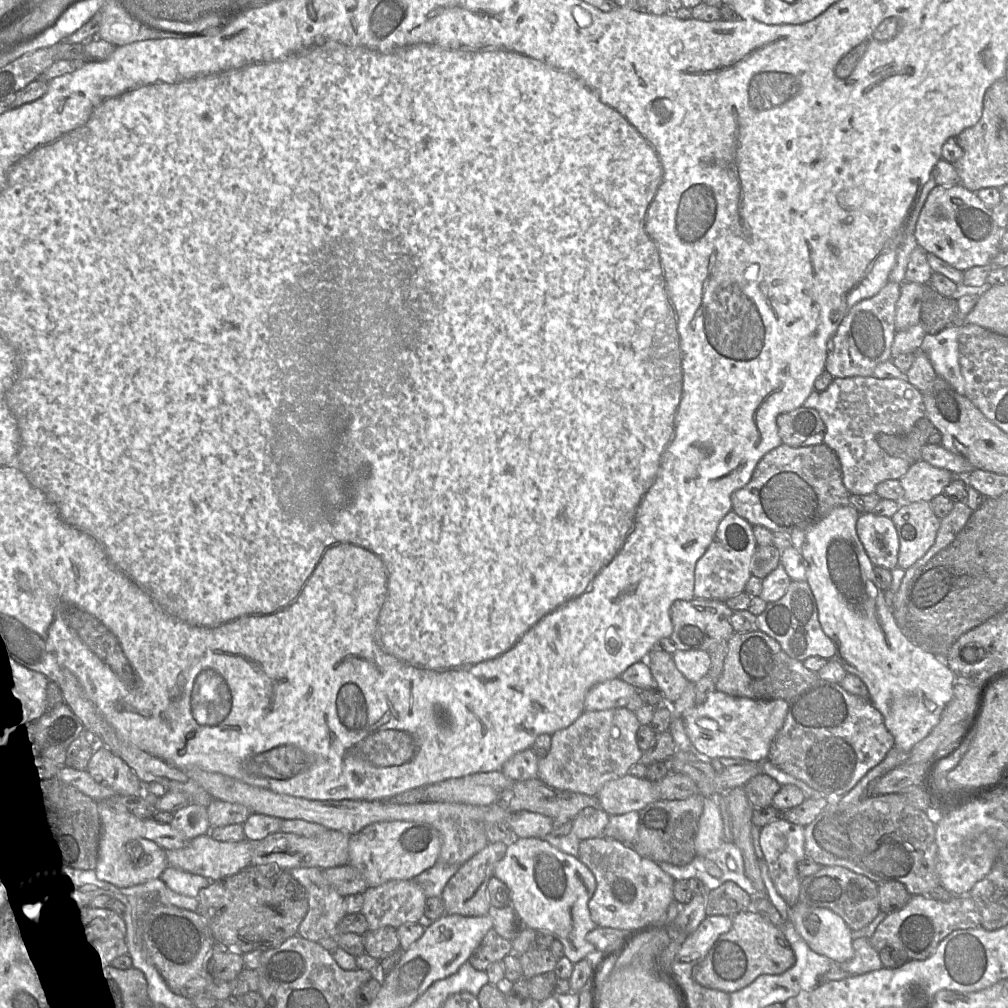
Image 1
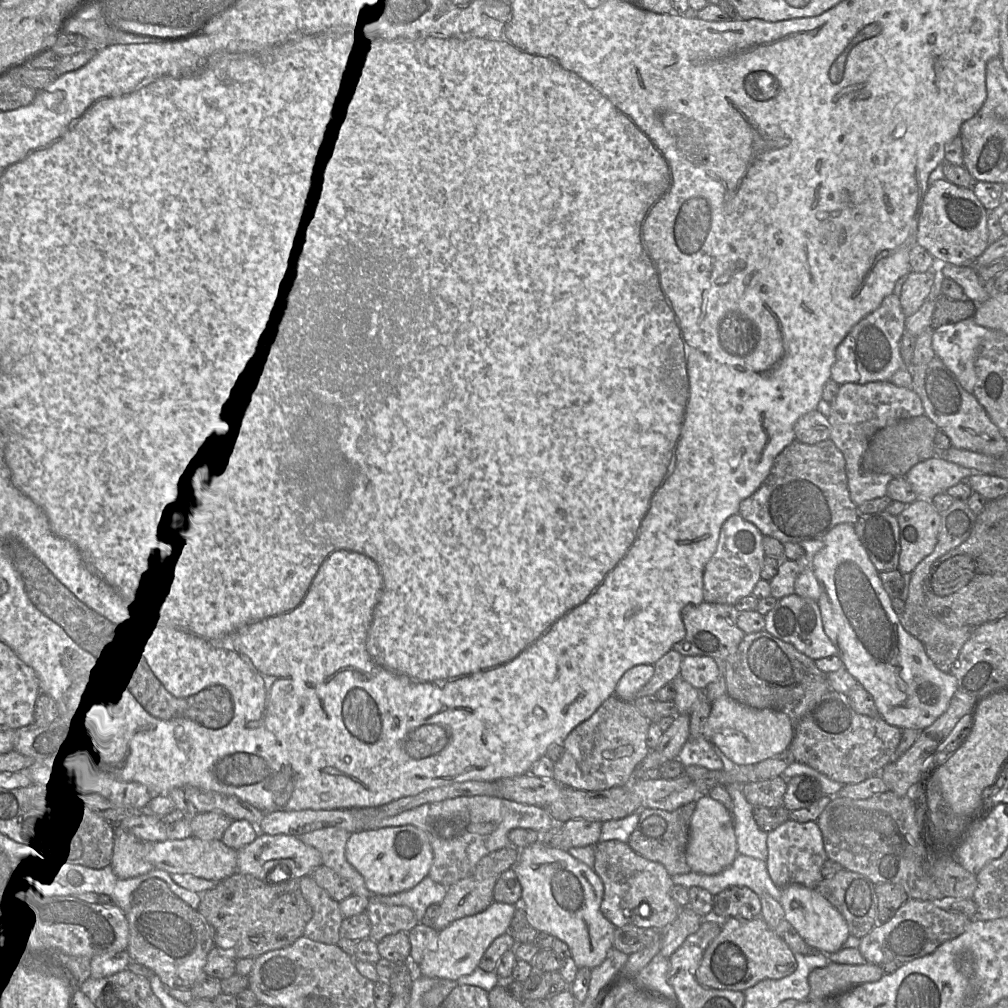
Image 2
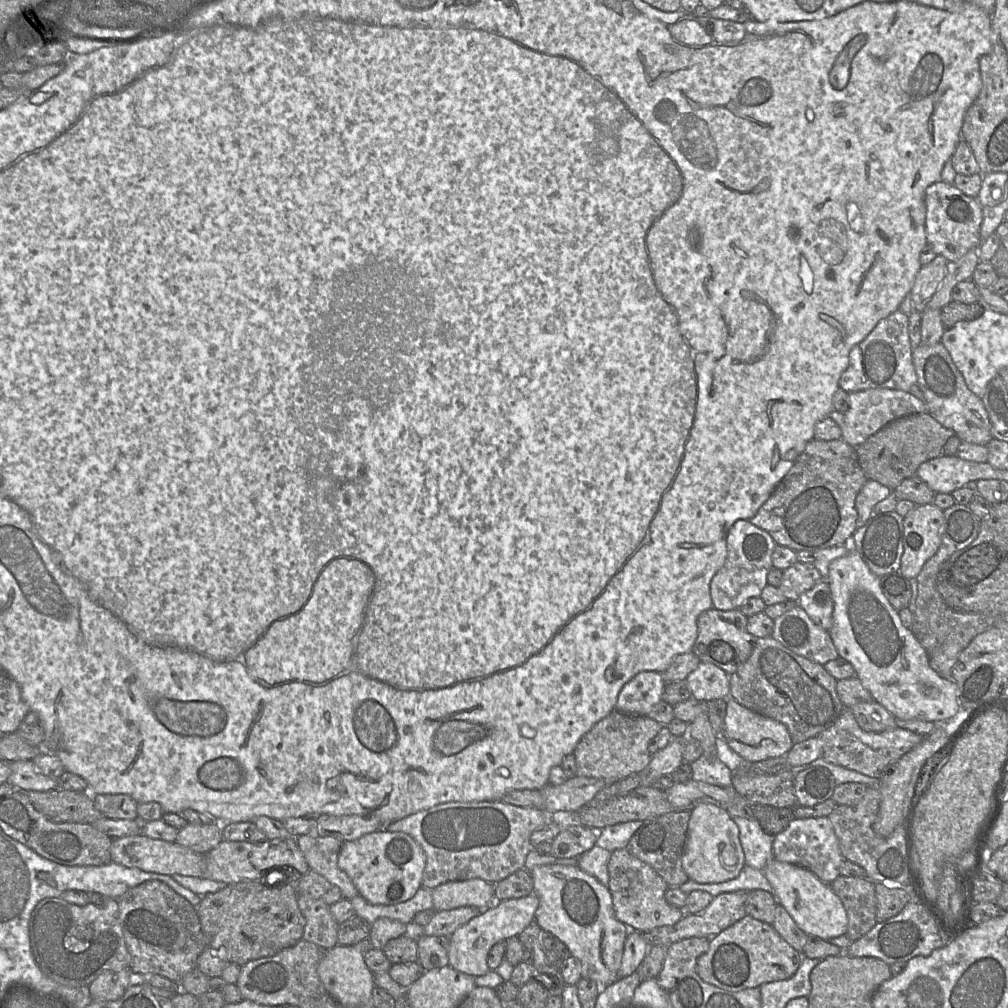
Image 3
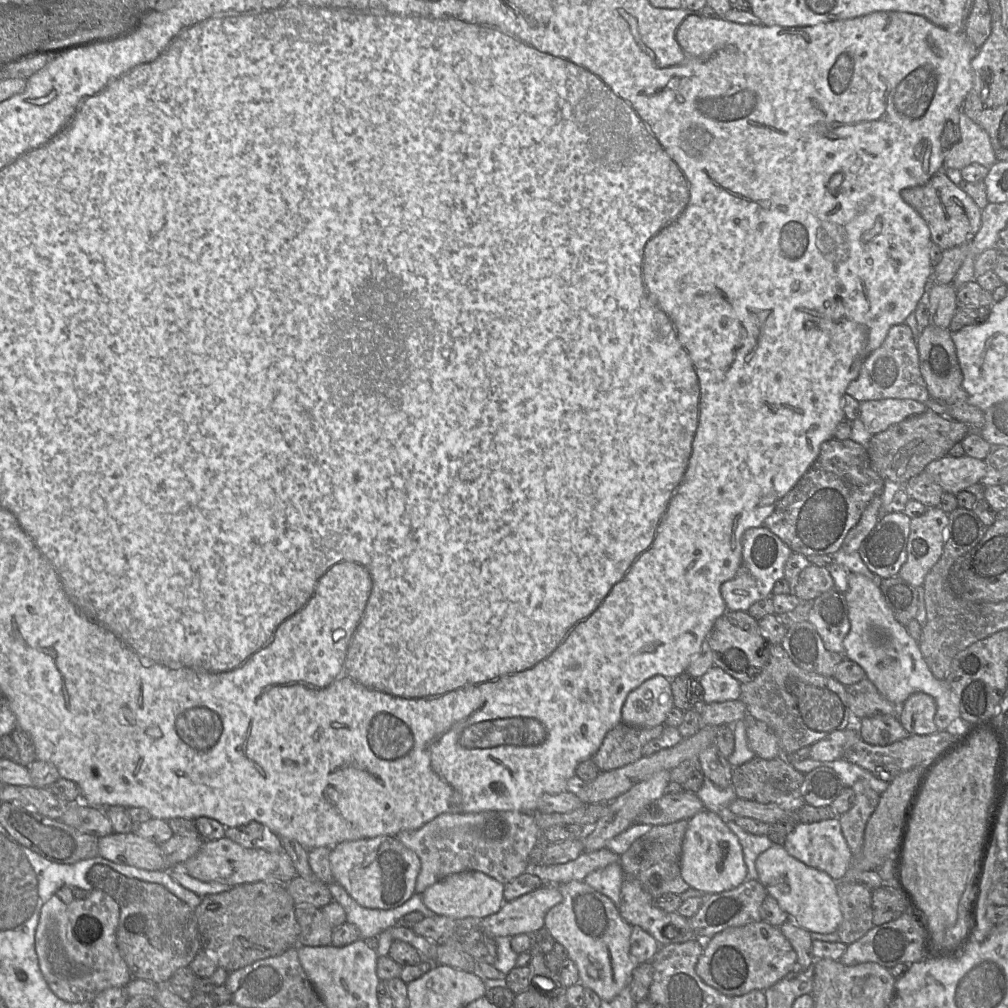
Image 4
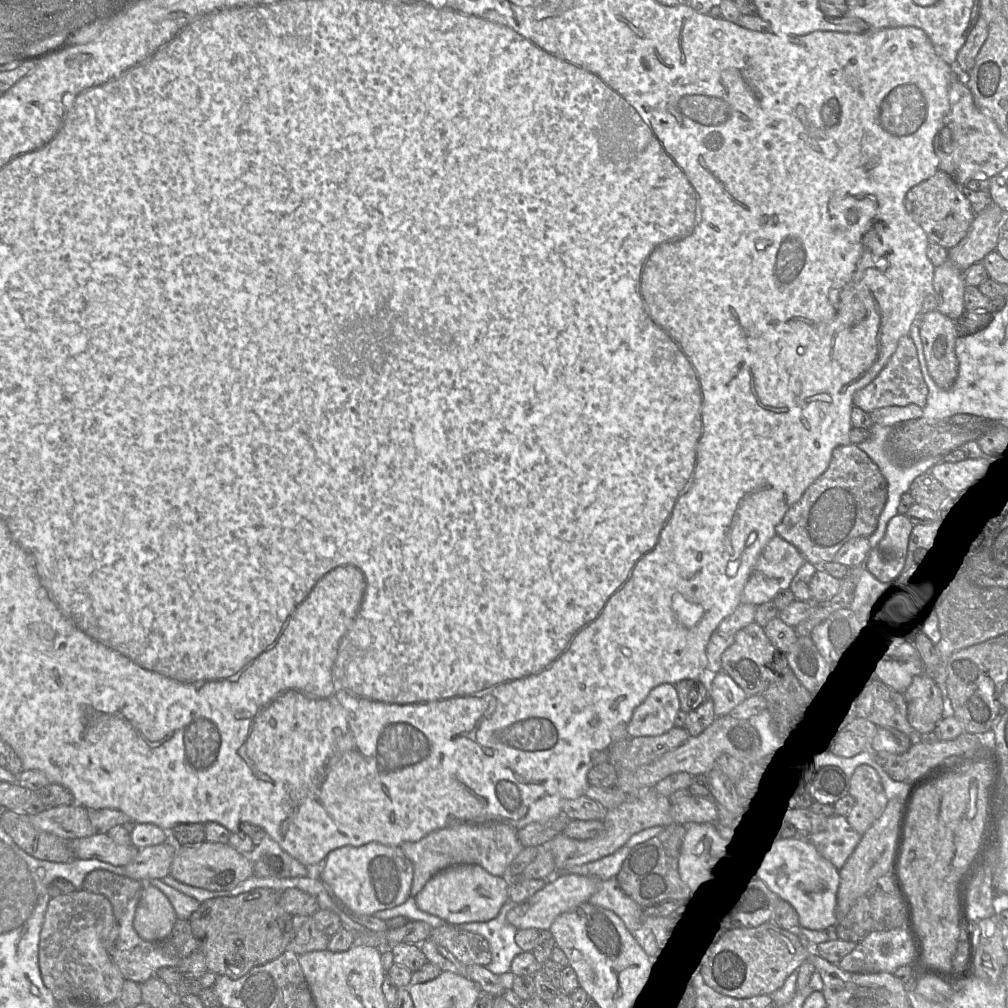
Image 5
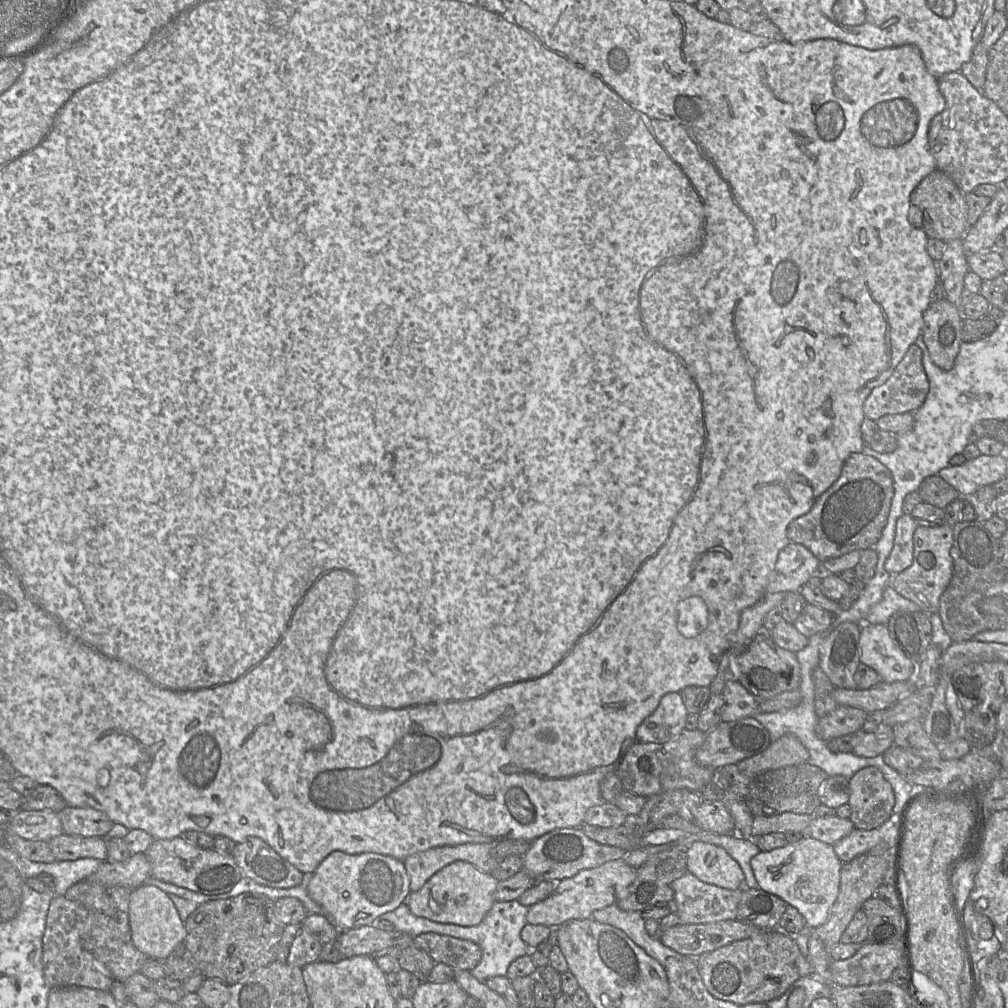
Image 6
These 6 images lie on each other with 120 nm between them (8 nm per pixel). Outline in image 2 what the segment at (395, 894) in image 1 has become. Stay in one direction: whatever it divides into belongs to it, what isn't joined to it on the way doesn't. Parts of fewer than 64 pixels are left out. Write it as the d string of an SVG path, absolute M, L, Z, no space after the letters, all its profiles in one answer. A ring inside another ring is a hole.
M371 897L365 912L371 922L369 938L375 942L400 931L407 933L419 923L409 907L383 904Z

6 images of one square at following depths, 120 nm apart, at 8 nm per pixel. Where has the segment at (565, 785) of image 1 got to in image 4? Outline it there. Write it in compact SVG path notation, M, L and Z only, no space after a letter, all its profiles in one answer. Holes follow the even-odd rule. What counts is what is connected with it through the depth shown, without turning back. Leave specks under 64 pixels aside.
M620 722L605 735L597 752L592 756L600 771L609 771L637 761L643 746L661 735L665 725L636 727Z

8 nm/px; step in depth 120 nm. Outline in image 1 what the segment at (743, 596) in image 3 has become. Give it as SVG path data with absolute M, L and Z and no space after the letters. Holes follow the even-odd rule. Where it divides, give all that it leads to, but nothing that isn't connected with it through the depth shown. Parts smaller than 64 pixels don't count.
M733 510L720 521L715 535L695 566L694 597L726 601L745 591L745 586L752 576L750 564L758 546L753 525Z

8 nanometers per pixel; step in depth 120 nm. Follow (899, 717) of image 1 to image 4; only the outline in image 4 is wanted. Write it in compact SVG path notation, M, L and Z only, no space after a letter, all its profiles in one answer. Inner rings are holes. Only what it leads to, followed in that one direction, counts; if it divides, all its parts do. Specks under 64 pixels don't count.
M852 573L844 594L848 605L850 630L843 644L844 658L858 663L879 692L895 704L903 704L909 696L924 692L936 702L935 724L938 731L946 731L952 721L961 717L956 699L946 680L937 679L922 656L919 643L899 623L887 605L880 587L868 577Z

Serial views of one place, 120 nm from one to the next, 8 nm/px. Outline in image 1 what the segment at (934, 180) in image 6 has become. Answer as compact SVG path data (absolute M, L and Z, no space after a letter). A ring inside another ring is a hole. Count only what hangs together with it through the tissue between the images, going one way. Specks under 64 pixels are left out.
M961 184L936 185L928 194L915 226L918 246L956 269L965 271L991 263L1000 247L1003 229L994 220L992 209Z

